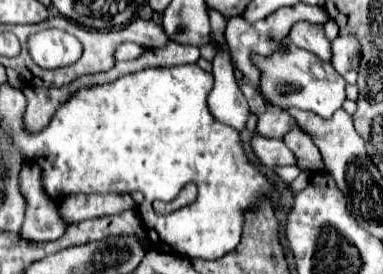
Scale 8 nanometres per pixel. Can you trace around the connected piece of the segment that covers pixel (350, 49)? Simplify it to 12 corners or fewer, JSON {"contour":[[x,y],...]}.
{"contour":[[336,37],[332,65],[348,83],[356,83],[358,41]]}

